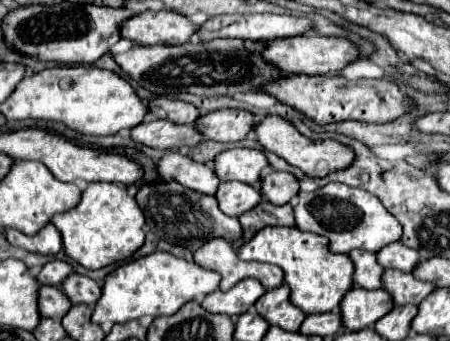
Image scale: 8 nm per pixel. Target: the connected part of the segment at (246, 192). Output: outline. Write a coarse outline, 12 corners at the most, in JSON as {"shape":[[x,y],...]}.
{"shape":[[221,183],[215,197],[225,215],[235,217],[263,201],[253,185]]}

